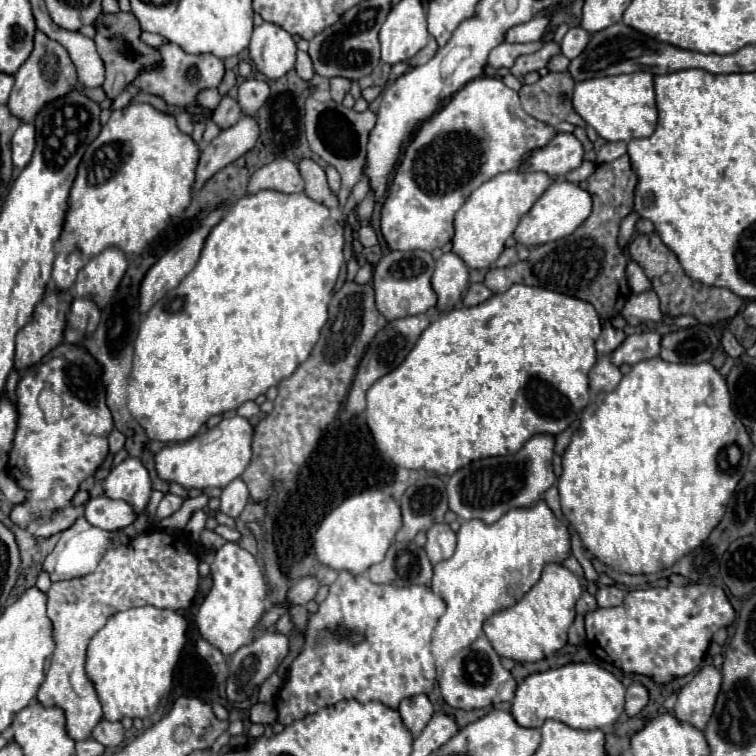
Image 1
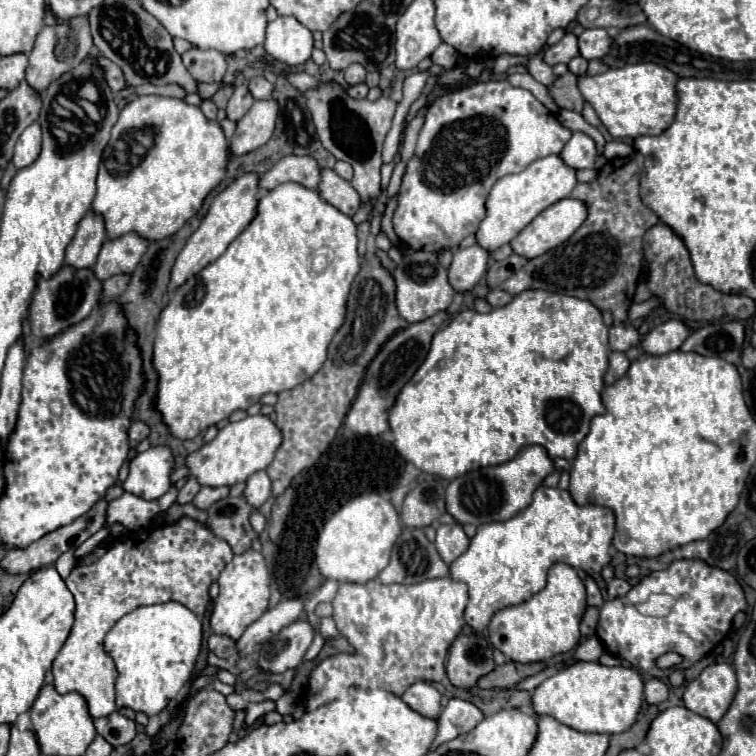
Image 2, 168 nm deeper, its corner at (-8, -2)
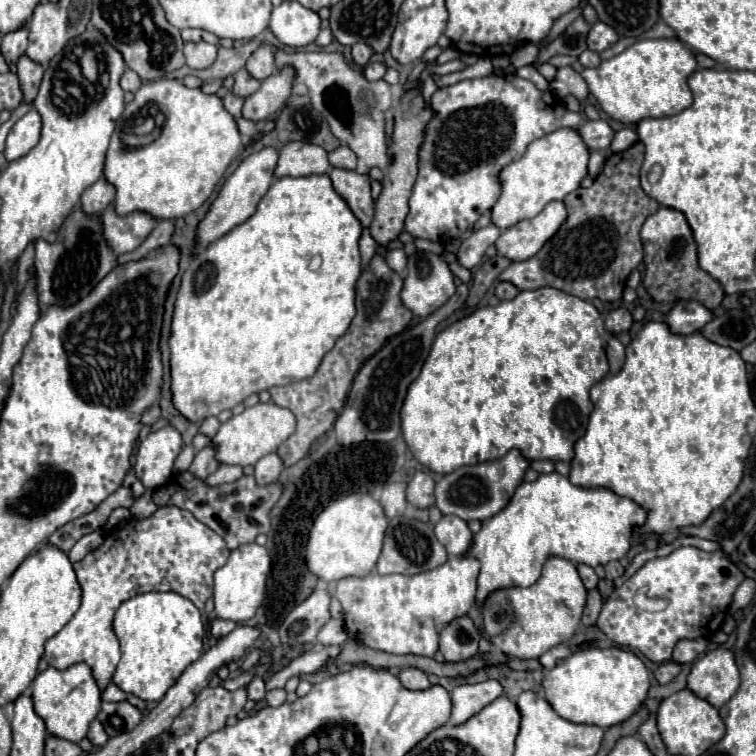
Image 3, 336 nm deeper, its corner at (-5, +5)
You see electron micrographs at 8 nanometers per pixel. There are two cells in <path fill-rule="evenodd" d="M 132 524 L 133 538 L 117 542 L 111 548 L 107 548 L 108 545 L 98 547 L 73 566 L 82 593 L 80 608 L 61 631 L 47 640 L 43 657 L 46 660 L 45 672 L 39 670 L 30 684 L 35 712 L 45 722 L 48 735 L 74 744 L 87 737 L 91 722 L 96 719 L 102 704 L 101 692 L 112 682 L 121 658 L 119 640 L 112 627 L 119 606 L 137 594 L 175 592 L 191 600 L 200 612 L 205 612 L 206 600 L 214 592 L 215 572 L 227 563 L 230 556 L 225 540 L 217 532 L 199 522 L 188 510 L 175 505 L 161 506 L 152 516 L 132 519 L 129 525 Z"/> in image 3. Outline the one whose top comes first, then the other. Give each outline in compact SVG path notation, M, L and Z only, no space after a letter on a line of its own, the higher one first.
M175 505L161 506L152 516L132 519L129 525L132 524L133 538L111 548L98 547L73 566L82 593L80 608L45 644L46 666L63 671L75 664L87 664L101 692L112 682L121 658L119 640L112 627L119 606L137 594L175 592L205 612L206 600L214 592L215 572L230 556L225 540L217 532Z
M75 664L63 671L48 666L44 669L45 672L39 670L38 676L30 684L35 712L45 722L48 735L78 744L87 737L91 722L99 713L101 691L87 664Z

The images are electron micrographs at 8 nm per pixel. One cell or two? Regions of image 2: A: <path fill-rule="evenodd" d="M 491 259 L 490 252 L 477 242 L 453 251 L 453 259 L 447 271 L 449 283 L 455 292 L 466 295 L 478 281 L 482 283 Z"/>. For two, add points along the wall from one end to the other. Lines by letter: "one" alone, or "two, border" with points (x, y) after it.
A: one

